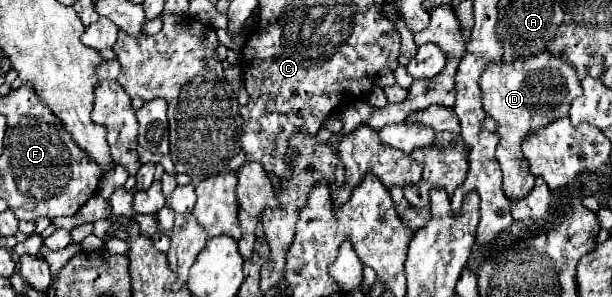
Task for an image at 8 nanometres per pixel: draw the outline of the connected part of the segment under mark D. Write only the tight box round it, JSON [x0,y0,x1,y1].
[480,51,582,199]

